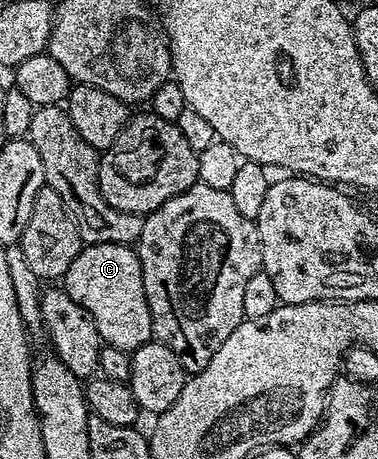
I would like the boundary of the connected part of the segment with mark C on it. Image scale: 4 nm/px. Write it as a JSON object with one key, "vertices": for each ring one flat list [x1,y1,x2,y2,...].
{"vertices":[[126,243,84,246,73,265,69,265,63,274,61,283,81,309,89,309,89,317,97,321,97,333,101,333,106,346,130,353,152,342,151,314,145,297,143,270,134,246]]}

